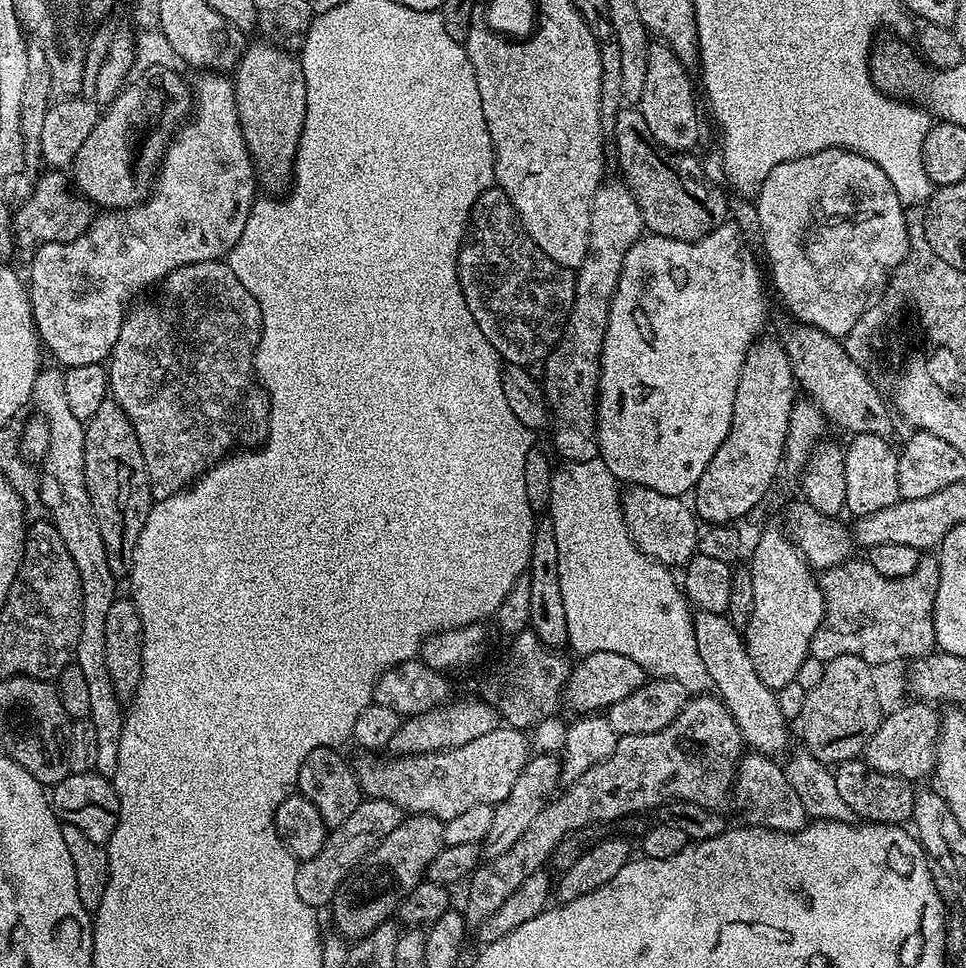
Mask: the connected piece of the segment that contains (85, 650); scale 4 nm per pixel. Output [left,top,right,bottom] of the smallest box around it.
[31,366,126,777]

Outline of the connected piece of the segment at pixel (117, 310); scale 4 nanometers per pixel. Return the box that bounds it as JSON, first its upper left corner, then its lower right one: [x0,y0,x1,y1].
[26,74,258,368]

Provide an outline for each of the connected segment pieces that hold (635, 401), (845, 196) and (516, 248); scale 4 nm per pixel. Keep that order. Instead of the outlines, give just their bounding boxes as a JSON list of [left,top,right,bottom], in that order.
[[594,222,764,497],[758,148,910,335],[456,186,577,366]]

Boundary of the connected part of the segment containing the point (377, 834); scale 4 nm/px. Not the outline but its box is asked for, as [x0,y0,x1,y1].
[294,799,402,909]

